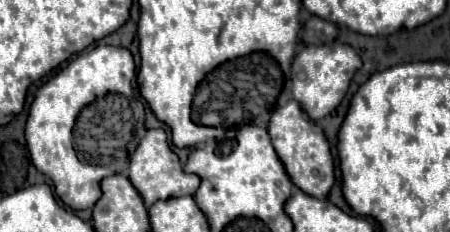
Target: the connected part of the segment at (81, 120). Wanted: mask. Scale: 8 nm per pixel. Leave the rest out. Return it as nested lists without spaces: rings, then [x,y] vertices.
[[[97,45],[69,61],[35,93],[25,127],[31,161],[53,179],[57,195],[73,209],[89,209],[97,203],[103,177],[129,173],[129,157],[145,133],[145,105],[133,91],[133,81],[131,51]]]

